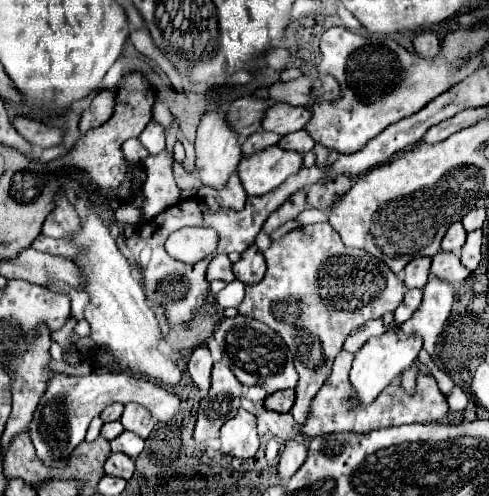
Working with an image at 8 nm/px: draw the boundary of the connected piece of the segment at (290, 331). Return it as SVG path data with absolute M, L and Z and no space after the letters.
M327 222L309 224L285 234L279 240L273 240L271 246L265 250L265 260L267 260L265 278L257 284L245 286L245 298L237 306L237 310L239 314L253 316L255 320L261 320L269 328L273 328L277 334L281 334L287 348L291 350L299 374L299 384L295 388L297 398L291 408L291 414L299 424L305 424L311 412L311 400L329 378L331 364L339 354L349 332L371 318L381 318L385 312L393 312L401 304L407 288L375 256L345 246L339 234Z

